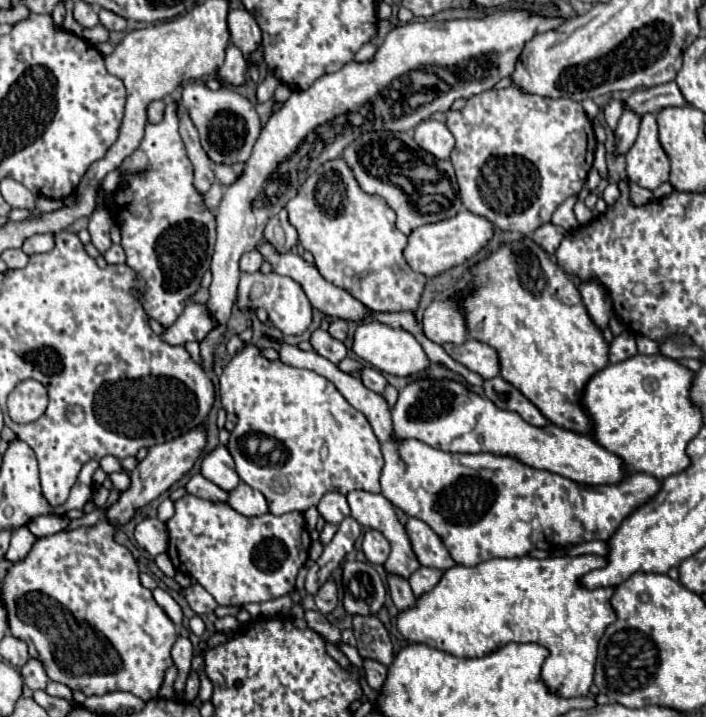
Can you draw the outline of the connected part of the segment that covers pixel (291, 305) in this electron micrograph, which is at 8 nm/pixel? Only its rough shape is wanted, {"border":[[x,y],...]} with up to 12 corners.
{"border":[[243,273],[241,307],[263,307],[285,335],[301,335],[313,309],[299,283]]}

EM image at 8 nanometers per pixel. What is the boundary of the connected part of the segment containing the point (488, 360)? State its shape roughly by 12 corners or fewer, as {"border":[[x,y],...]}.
{"border":[[477,339],[443,349],[483,379],[499,375],[499,355]]}

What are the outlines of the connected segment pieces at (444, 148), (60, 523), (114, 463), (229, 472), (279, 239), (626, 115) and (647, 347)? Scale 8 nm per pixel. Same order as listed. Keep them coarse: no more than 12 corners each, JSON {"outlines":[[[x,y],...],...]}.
{"outlines":[[[425,119],[415,141],[437,159],[449,159],[455,139],[447,125]],[[65,515],[35,517],[27,527],[35,537],[67,529]],[[111,455],[99,461],[105,473],[123,471],[121,461]],[[225,445],[211,451],[201,475],[229,491],[241,483]],[[287,209],[269,219],[265,239],[281,253],[297,243]],[[625,109],[615,129],[617,151],[627,153],[637,139],[641,115]],[[637,335],[639,353],[659,353],[653,339]]]}

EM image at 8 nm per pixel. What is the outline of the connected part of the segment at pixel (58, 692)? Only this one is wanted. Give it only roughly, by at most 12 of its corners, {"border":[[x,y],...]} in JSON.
{"border":[[51,681],[45,691],[53,697],[71,699],[67,685]]}

